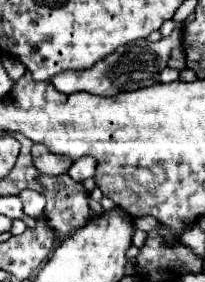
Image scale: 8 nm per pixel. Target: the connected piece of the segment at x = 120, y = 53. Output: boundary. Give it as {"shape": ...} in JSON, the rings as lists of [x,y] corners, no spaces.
{"shape":[[[176,28],[168,38],[162,38],[160,42],[148,42],[148,40],[136,40],[126,46],[120,46],[116,52],[110,56],[102,58],[88,70],[64,70],[56,74],[50,82],[54,84],[56,90],[64,94],[72,92],[90,92],[98,96],[116,96],[120,90],[138,90],[138,88],[148,88],[158,82],[160,72],[166,68],[166,62],[170,58],[170,50],[174,46],[182,44],[182,30]]]}

